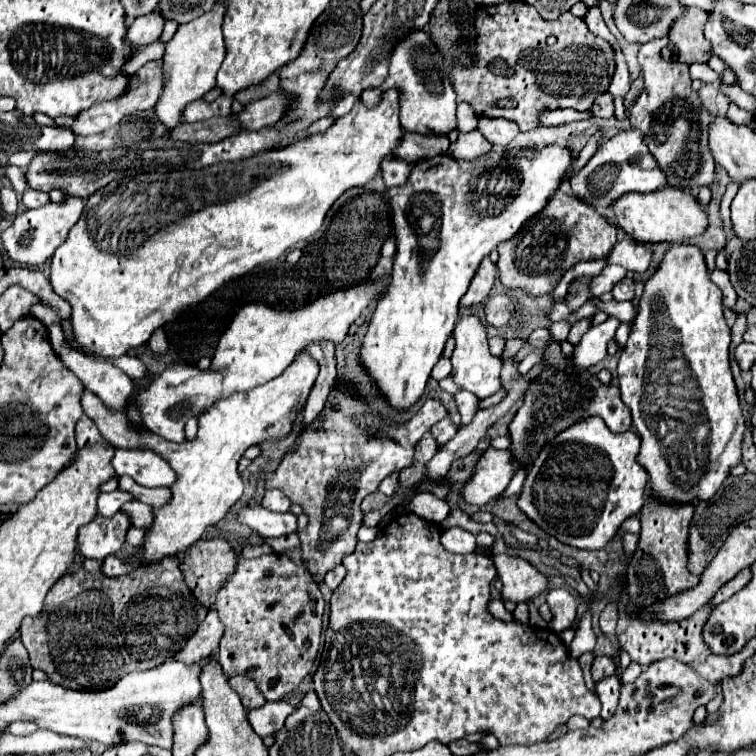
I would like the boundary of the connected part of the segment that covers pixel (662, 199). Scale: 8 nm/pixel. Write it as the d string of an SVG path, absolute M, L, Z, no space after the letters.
M664 186L648 194L626 194L624 198L616 200L612 208L616 212L618 226L636 242L642 244L660 244L660 242L680 244L704 234L704 230L708 228L708 214L704 212L698 198L686 190L672 186Z

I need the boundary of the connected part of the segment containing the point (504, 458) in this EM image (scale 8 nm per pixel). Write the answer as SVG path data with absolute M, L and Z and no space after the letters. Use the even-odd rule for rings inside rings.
M490 446L480 456L476 472L462 492L464 500L474 506L486 506L492 500L498 500L514 476L512 458L510 450L496 450Z

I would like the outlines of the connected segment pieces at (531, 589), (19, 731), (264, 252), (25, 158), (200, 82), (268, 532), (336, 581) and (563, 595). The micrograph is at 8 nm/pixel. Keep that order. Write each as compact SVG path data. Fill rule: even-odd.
M496 554L494 564L504 584L502 588L504 600L526 602L530 598L536 598L540 592L548 588L550 576L534 568L528 560L510 554Z
M18 720L18 722L12 722L8 726L8 732L14 734L14 736L28 736L28 734L32 734L36 730L38 730L36 722L30 722L30 720Z
M390 88L384 92L382 100L378 106L374 108L366 108L362 100L358 100L352 108L350 114L336 118L334 124L322 132L322 134L312 134L304 140L298 140L294 144L288 144L284 148L278 150L270 150L266 154L256 154L252 158L240 160L238 166L234 162L220 162L216 166L210 168L202 168L202 170L178 170L178 172L150 172L150 174L136 174L136 176L124 176L120 180L110 182L108 186L100 188L98 192L94 192L84 206L82 218L78 220L78 224L74 226L74 230L68 234L68 240L54 252L52 256L52 266L50 266L50 284L54 288L54 292L68 300L72 314L70 314L70 324L72 324L72 338L66 340L68 346L88 358L106 358L106 360L114 360L120 356L126 356L130 350L140 348L144 344L148 344L150 336L154 330L162 328L164 324L176 320L180 314L190 312L194 306L198 306L200 302L204 302L212 292L216 292L222 284L240 278L244 274L248 274L250 270L254 270L260 264L272 262L276 258L280 258L286 250L290 250L294 244L308 240L310 236L314 236L322 222L326 212L330 210L330 206L350 188L364 188L378 172L380 172L380 164L386 158L394 156L394 148L400 144L402 140L402 126L398 120L398 100L400 100L400 90L398 88Z
M16 152L16 154L10 156L10 162L8 162L8 165L14 165L26 169L26 164L30 164L32 158L34 158L36 154L38 154L38 152Z
M216 4L208 14L180 26L172 40L166 44L164 52L164 68L162 68L162 92L154 106L154 112L166 130L174 130L182 122L184 108L202 98L210 88L216 86L216 72L226 56L224 40L222 40L222 16L224 6Z
M248 506L238 514L238 522L256 530L264 538L280 538L298 532L296 516L292 512L268 512L262 506Z
M336 566L336 570L330 570L330 572L326 574L324 582L326 582L326 586L328 586L330 590L336 590L336 588L342 584L344 576L346 576L346 570L344 570L344 566Z
M558 588L558 590L550 590L546 602L548 602L550 612L552 612L552 620L548 622L548 626L554 632L566 630L574 622L578 600L574 596L570 596L566 590Z

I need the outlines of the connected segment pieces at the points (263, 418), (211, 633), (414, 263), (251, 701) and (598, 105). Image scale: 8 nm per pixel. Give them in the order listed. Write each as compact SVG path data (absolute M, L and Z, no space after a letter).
M300 352L294 362L276 376L272 382L266 382L260 388L248 392L234 392L226 398L220 398L216 404L206 408L198 418L198 434L192 442L174 444L168 442L146 428L140 434L128 430L128 418L122 412L114 412L104 406L104 402L92 394L84 392L82 408L84 414L98 426L102 438L116 448L150 448L156 450L178 474L178 480L172 484L172 502L160 510L154 510L154 524L144 538L140 560L156 562L166 556L176 556L194 542L200 540L206 526L220 522L232 504L242 496L244 484L240 484L238 462L250 446L258 446L266 440L282 442L296 422L298 412L306 404L308 392L316 380L318 362L308 354Z
M210 608L206 620L200 624L196 634L174 658L180 658L182 662L198 662L198 658L206 658L218 648L222 636L224 636L224 624L218 618L218 610Z
M558 144L542 150L512 148L502 154L492 150L474 162L454 160L444 154L416 162L406 184L388 190L398 250L394 256L392 282L384 298L376 304L368 332L362 340L360 364L392 410L408 410L420 400L430 372L442 356L446 338L454 330L460 298L466 294L478 264L500 242L510 240L528 218L538 214L538 210L556 192L560 178L570 164L572 152Z
M230 678L228 684L236 690L236 694L240 696L240 700L242 700L242 704L248 712L264 706L264 698L260 698L260 694L256 690L256 684L248 682L248 678Z
M606 92L606 94L600 94L600 96L594 100L590 112L592 112L596 118L612 118L612 116L614 116L614 98L612 98L608 92Z

